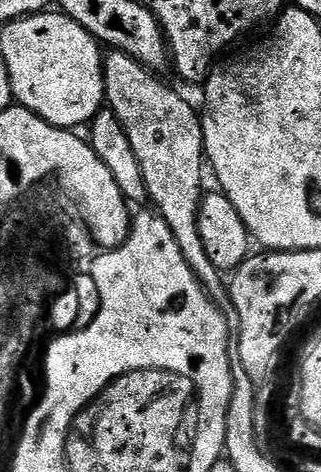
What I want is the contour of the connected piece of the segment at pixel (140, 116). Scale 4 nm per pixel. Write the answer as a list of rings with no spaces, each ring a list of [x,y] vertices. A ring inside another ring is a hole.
[[[110,50],[104,56],[103,62],[105,64],[105,101],[108,110],[113,110],[110,112],[122,123],[131,148],[134,149],[135,157],[138,158],[139,169],[142,170],[143,181],[146,183],[146,191],[149,194],[148,202],[155,208],[156,214],[161,215],[163,221],[167,221],[187,265],[191,265],[195,277],[205,286],[205,290],[217,304],[229,328],[239,328],[239,313],[228,293],[226,280],[221,280],[224,279],[223,272],[215,265],[211,265],[211,257],[207,257],[207,249],[203,249],[203,237],[199,237],[199,209],[203,198],[201,174],[207,171],[207,160],[203,119],[198,108],[196,111],[175,88],[168,87],[161,80],[162,76],[158,72],[152,71],[150,67],[144,67],[142,63],[135,61],[135,57],[123,51]]]

